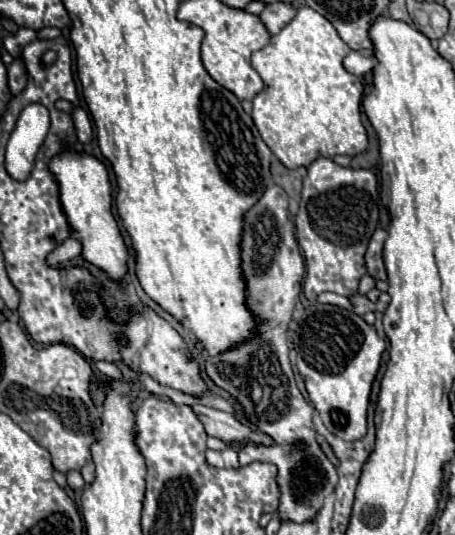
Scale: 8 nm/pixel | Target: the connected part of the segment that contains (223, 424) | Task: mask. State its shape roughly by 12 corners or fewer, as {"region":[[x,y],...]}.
{"region":[[192,404],[194,414],[206,428],[228,444],[264,442],[252,428],[232,414],[202,404]]}

